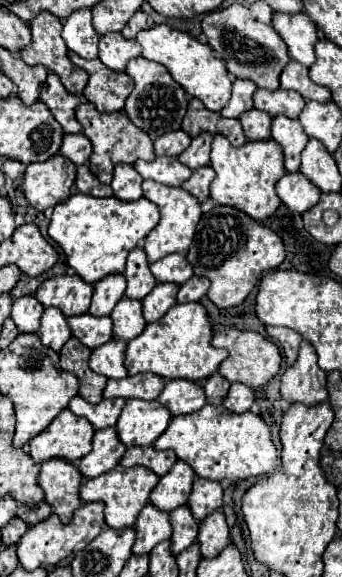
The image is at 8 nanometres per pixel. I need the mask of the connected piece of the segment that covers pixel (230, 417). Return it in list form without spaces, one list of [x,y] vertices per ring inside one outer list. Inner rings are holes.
[[[204,405],[202,409],[198,409],[190,415],[174,417],[168,425],[168,431],[164,431],[164,435],[160,435],[160,439],[156,439],[154,449],[158,449],[158,451],[172,449],[180,461],[184,461],[192,467],[194,475],[198,475],[202,479],[212,479],[212,481],[228,479],[230,483],[238,483],[242,479],[268,475],[276,469],[276,447],[270,439],[270,427],[258,415],[254,415],[250,411],[236,415],[236,413],[230,413],[226,407]]]

